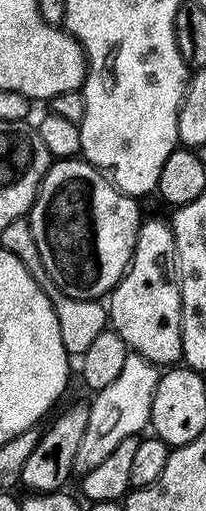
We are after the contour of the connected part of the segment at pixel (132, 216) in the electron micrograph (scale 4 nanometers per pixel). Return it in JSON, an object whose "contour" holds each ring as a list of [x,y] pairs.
{"contour":[[[82,157],[60,158],[52,161],[47,175],[35,194],[35,202],[29,211],[29,221],[33,228],[33,240],[37,240],[37,252],[41,252],[43,267],[52,282],[70,298],[89,300],[106,299],[115,285],[123,278],[127,265],[135,251],[137,232],[141,225],[140,203],[108,182],[106,176],[90,166]]]}

